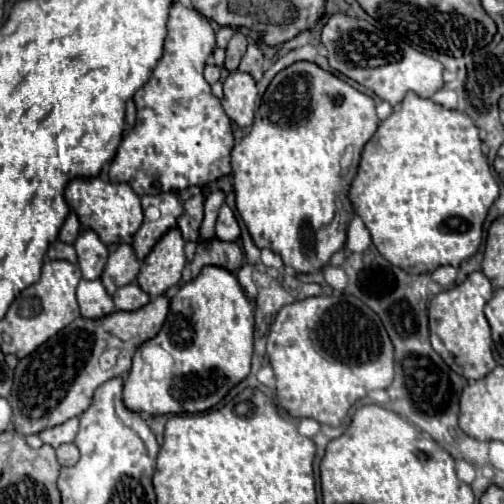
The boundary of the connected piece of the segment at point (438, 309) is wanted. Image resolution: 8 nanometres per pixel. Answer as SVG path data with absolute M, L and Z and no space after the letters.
M474 271L454 289L440 291L428 307L429 341L444 363L468 381L484 379L494 367L490 325L484 317L484 305L492 297L492 285L482 271Z

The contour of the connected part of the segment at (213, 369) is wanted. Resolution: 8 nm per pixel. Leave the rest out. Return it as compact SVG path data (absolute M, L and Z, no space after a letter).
M204 267L200 275L186 283L170 303L170 313L162 331L148 343L160 345L174 357L170 379L150 379L150 367L136 351L132 369L124 379L124 405L134 413L202 413L212 409L234 385L250 373L254 317L252 301L244 295L234 273L220 267Z

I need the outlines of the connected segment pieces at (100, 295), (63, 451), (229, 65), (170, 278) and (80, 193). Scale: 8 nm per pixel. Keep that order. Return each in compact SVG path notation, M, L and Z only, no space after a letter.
M82 279L76 289L76 297L80 303L80 313L86 319L100 319L100 317L114 313L112 297L108 295L108 291L104 289L100 279L96 279L96 281Z
M66 443L66 445L60 445L56 449L56 455L58 455L58 461L62 467L70 467L70 465L76 465L76 461L80 459L80 451L76 449L74 443Z
M236 31L236 33L232 35L228 47L226 47L226 63L224 63L226 69L230 69L230 71L238 69L238 63L240 63L240 59L242 59L244 51L246 51L246 45L248 45L246 35L240 33L240 31Z
M170 229L144 259L138 275L138 285L150 297L166 293L172 285L180 283L186 267L184 239L178 229Z
M100 177L72 179L66 187L64 197L66 197L66 203L78 213L80 223L90 227L92 231L96 231L104 245L128 241L140 229L140 225L144 221L140 197L136 193L132 193L130 185L124 185L124 183L102 181Z

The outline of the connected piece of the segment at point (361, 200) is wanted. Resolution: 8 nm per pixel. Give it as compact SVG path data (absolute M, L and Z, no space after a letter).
M416 49L416 51L420 51L420 53L424 53L424 55L428 55L428 57L432 57L432 59L436 59L436 61L442 63L442 67L444 67L444 71L442 71L442 81L444 81L444 85L442 85L440 89L446 87L446 89L456 91L456 95L458 95L456 107L452 107L452 109L450 109L450 107L442 107L442 105L438 105L438 103L434 103L434 101L430 101L430 99L418 97L416 93L406 93L404 101L402 101L400 105L392 107L388 101L382 101L382 99L372 91L376 103L379 125L376 133L374 133L374 137L372 137L372 139L366 143L366 147L364 147L358 173L356 173L356 177L354 177L354 181L352 181L352 187L350 187L350 201L352 201L352 205L354 205L354 211L356 211L356 215L364 221L364 225L368 227L368 231L370 231L370 235L372 235L372 241L374 241L374 245L378 247L378 251L382 253L382 257L388 259L392 265L396 265L396 267L404 269L406 273L412 273L412 275L418 275L418 273L432 273L432 271L434 271L436 267L440 267L440 265L454 265L454 267L458 267L464 259L472 257L472 255L478 251L480 243L482 243L482 225L484 225L484 219L486 219L486 215L488 215L488 209L490 209L490 205L498 199L500 192L499 183L492 170L492 164L496 155L494 155L494 157L488 155L488 153L490 153L490 147L488 147L488 143L486 143L486 131L484 131L484 129L478 129L476 123L470 119L470 115L466 115L462 109L458 109L458 105L460 105L460 93L464 91L467 77L466 63L469 62L470 59L473 61L472 55L455 58L449 55L442 55L442 53L434 53L434 51L422 51L418 49Z

